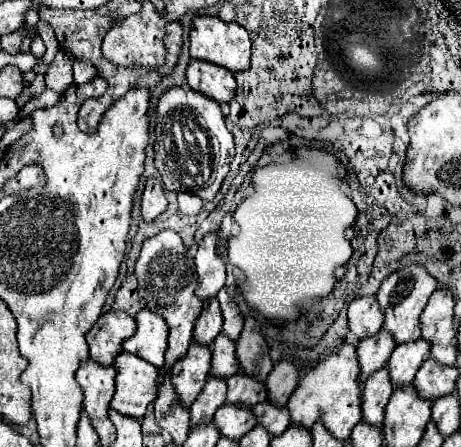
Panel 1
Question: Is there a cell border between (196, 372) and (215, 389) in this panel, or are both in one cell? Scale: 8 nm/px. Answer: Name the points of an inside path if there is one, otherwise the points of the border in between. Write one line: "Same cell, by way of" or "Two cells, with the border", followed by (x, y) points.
Two cells, with the border (190, 408), (190, 405), (194, 403), (194, 401), (198, 398), (198, 395), (200, 395), (200, 393), (204, 390), (207, 378), (210, 375)

